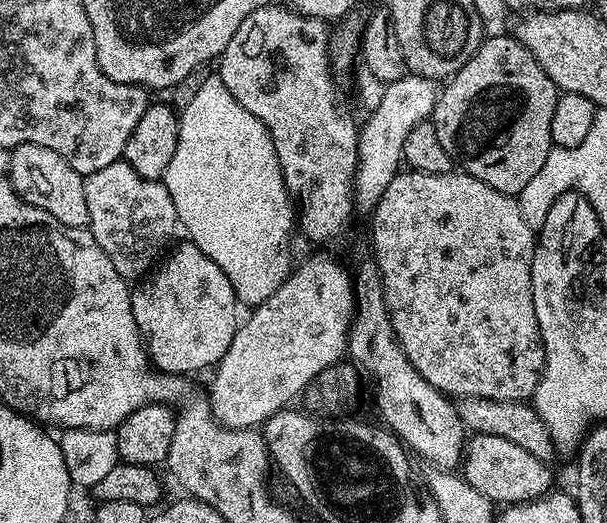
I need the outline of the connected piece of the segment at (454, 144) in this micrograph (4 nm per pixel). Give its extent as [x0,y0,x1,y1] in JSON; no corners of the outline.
[431,34,558,196]

